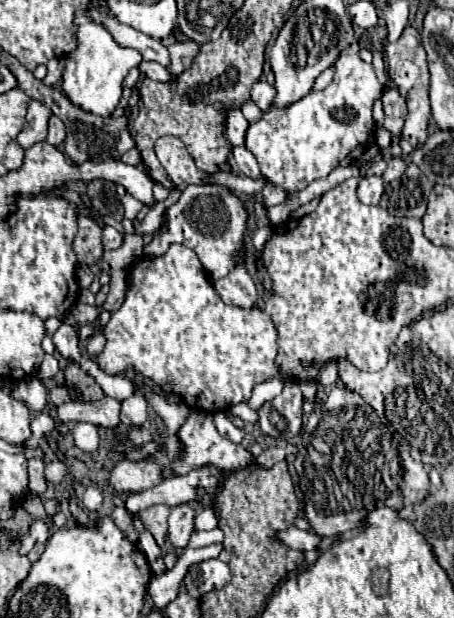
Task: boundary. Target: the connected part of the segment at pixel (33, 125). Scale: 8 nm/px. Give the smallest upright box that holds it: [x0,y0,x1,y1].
[16,100,50,148]

